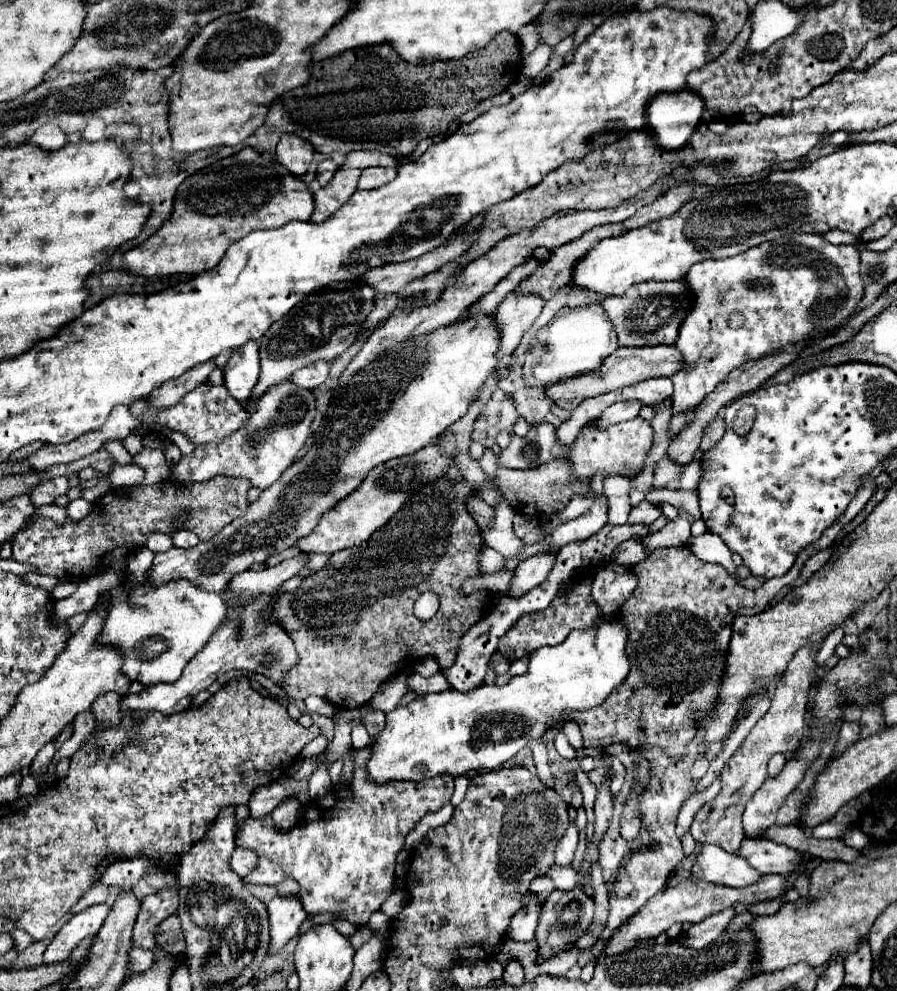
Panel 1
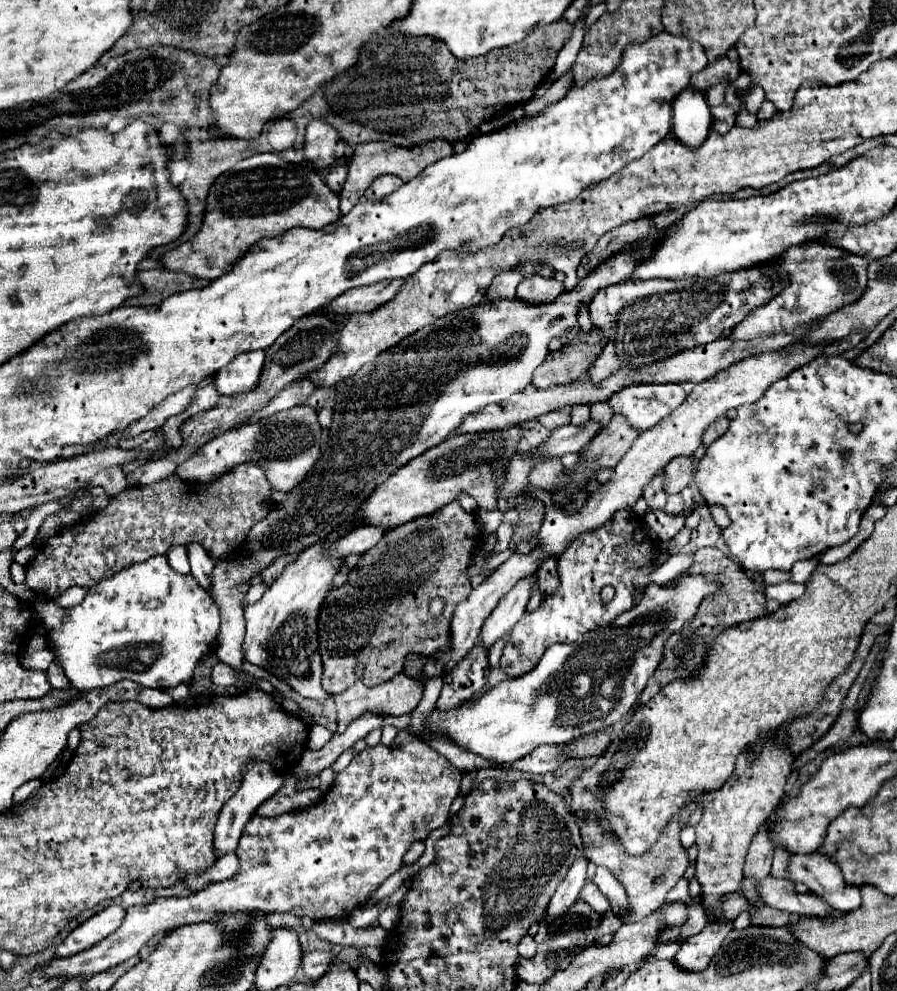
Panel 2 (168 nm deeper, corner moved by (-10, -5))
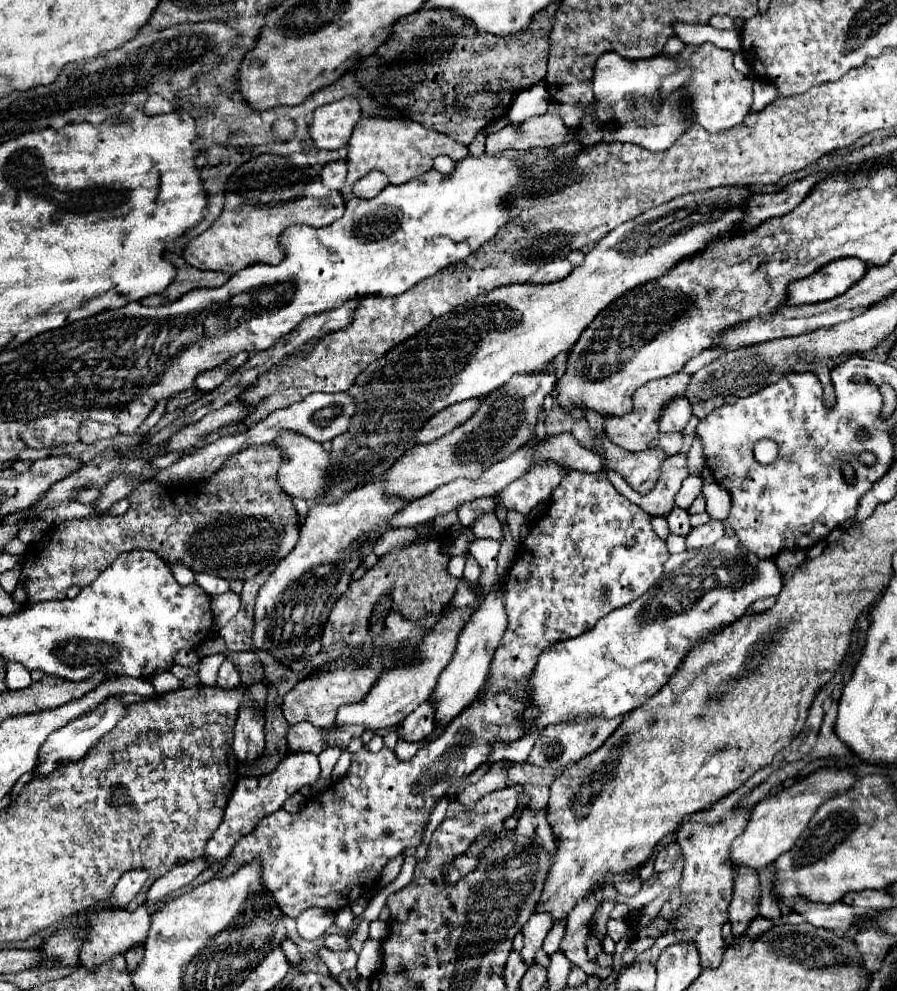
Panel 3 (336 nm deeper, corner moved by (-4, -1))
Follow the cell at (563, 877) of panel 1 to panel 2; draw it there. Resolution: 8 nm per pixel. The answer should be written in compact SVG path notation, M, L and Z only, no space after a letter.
M587 882L581 890L581 900L585 900L595 911L599 914L603 914L605 911L610 909L610 903L608 899L597 890L597 886L593 886L593 882Z

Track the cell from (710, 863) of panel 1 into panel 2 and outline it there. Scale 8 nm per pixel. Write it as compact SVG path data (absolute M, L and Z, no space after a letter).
M769 874L767 878L763 878L763 882L759 882L759 894L763 894L763 902L771 908L799 916L829 918L829 912L821 900L817 900L813 894L799 894L789 880Z

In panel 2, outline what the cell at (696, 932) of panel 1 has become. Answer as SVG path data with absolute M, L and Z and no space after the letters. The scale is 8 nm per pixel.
M709 922L703 932L687 938L681 942L679 952L675 954L677 966L685 970L705 970L713 954L719 950L727 934L733 930L733 922Z

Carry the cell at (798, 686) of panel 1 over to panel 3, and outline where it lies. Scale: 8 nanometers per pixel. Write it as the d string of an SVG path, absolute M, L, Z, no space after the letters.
M733 810L733 814L727 820L719 822L715 826L707 826L707 824L699 824L699 822L683 822L675 832L675 840L683 850L685 868L683 868L683 880L679 886L681 888L681 906L675 912L673 930L679 932L679 934L675 934L677 942L693 942L695 944L703 970L717 968L721 964L721 958L725 952L725 940L723 938L687 938L687 936L697 934L705 928L723 926L723 922L727 920L727 908L731 902L733 876L735 876L735 870L731 870L731 866L727 866L727 854L729 854L733 840L745 830L747 818L749 818L749 810Z

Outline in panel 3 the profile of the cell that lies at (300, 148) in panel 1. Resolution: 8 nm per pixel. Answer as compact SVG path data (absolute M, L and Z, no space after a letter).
M345 96L341 100L335 100L331 104L317 108L313 114L313 122L309 124L309 132L311 132L315 146L321 150L339 150L339 148L347 146L351 132L353 132L355 124L359 122L359 118L361 118L361 104L355 96Z

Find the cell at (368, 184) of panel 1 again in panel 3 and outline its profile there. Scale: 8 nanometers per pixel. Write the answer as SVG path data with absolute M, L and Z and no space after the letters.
M369 172L365 178L357 180L351 186L351 194L359 198L373 198L387 186L387 176L383 172Z

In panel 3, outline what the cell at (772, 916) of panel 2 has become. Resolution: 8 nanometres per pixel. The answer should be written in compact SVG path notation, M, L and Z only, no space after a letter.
M757 916L757 918L749 924L749 928L747 928L747 936L749 936L749 938L757 938L757 936L765 934L765 932L771 930L771 928L773 928L773 922L771 922L771 920L765 920L765 918Z

